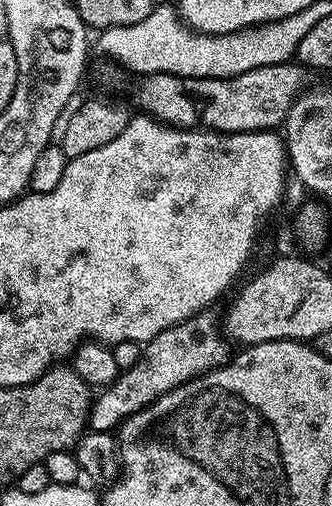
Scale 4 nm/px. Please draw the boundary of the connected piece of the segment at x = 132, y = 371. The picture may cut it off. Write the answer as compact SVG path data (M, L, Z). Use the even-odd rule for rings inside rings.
M203 311L197 313L194 317L188 318L181 325L173 325L164 331L160 331L160 335L153 337L151 341L145 342L140 359L136 363L132 363L132 367L121 370L118 377L112 385L105 386L101 390L102 393L93 398L90 406L89 428L95 433L108 433L117 430L126 418L136 415L136 411L140 411L144 407L148 407L158 397L162 397L168 391L172 391L176 387L180 387L184 383L191 381L193 377L204 375L213 369L219 369L231 360L231 346L228 344L227 338L224 336L223 330L220 328L220 321L213 317L213 312Z

